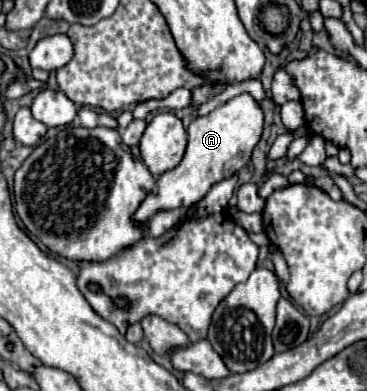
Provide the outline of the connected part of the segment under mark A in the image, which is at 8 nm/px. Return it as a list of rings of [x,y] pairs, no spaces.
[[[241,93],[229,99],[225,105],[215,107],[209,115],[197,117],[189,125],[189,145],[183,161],[157,177],[157,195],[149,195],[135,213],[137,221],[149,221],[159,209],[177,209],[193,207],[199,203],[213,183],[235,175],[251,159],[253,149],[257,147],[263,133],[263,109],[249,95]]]

